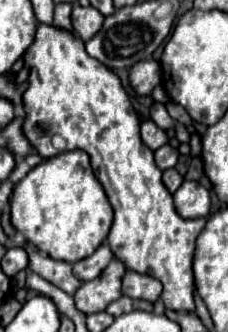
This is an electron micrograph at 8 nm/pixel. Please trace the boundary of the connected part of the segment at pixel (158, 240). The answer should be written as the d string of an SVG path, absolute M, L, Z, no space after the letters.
M39 24L35 42L25 52L25 66L31 68L29 74L29 88L23 94L25 104L25 124L23 132L33 144L33 148L43 156L51 158L57 154L57 150L51 146L51 136L61 134L67 142L65 150L85 150L91 158L91 166L95 170L97 180L105 188L105 194L115 210L115 220L111 226L111 232L106 238L111 252L125 262L129 270L155 276L163 282L163 294L165 306L171 310L187 310L195 312L193 304L193 252L195 252L195 240L199 232L205 228L207 218L195 218L185 220L177 214L173 206L173 198L167 192L167 188L161 182L161 170L155 166L153 152L141 142L139 136L139 118L129 102L129 96L125 94L119 78L107 70L99 60L91 58L85 52L83 42L65 30L59 30L55 26Z

